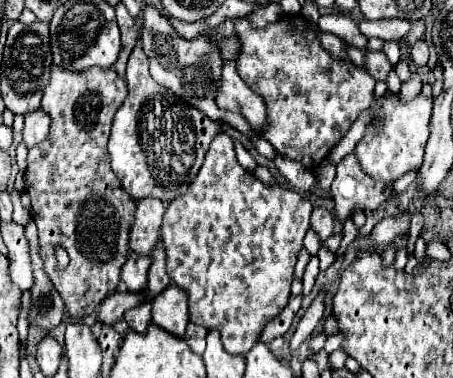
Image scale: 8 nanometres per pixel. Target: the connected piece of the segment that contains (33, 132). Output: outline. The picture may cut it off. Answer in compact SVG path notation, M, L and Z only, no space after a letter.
M41 109L25 115L25 127L23 127L23 143L31 149L37 143L43 143L49 137L49 115Z

